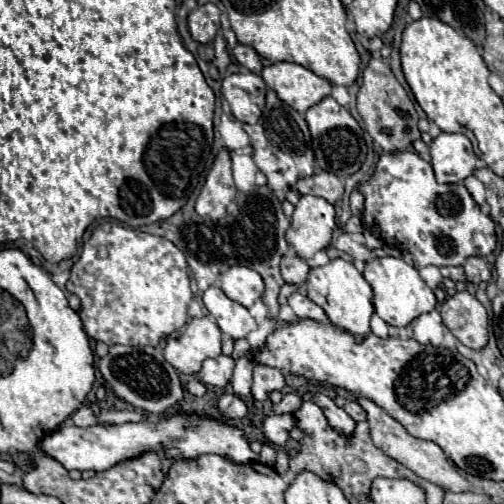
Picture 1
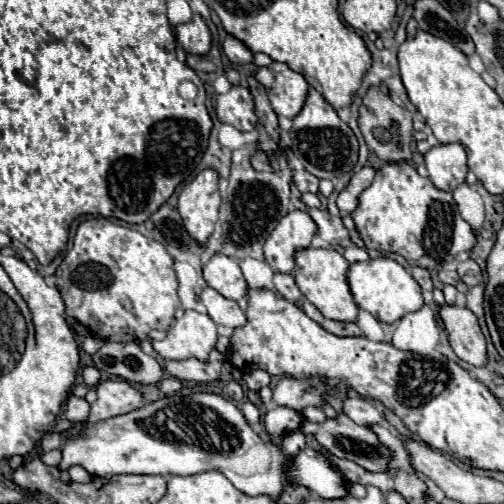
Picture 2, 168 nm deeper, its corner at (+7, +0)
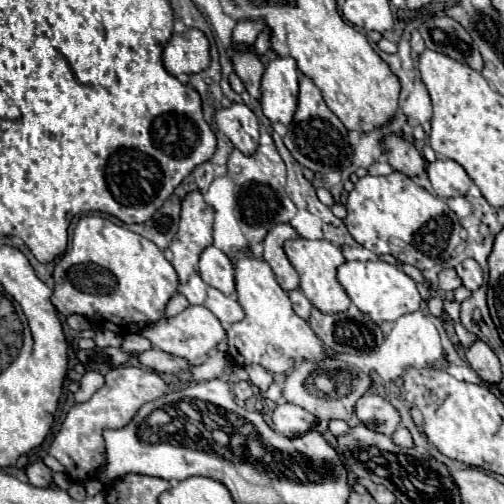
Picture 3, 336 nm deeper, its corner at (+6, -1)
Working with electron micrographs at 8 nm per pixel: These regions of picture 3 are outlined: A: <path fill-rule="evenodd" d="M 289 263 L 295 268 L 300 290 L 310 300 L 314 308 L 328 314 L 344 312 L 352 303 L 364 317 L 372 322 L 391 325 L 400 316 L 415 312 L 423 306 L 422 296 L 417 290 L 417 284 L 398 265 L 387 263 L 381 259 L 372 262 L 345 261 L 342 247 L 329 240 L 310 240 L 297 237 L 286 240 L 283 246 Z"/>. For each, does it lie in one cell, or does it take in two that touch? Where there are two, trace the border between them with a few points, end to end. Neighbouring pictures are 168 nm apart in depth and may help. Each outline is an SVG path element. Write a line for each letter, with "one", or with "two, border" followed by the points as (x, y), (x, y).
A: two, border (345, 262), (336, 270), (335, 274), (336, 279), (351, 302)

